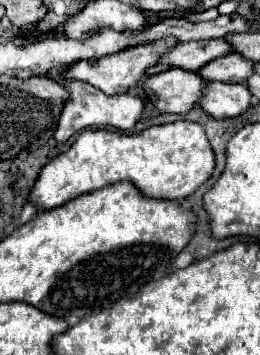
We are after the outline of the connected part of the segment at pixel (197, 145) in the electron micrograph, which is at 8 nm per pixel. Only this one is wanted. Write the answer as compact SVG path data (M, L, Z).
M178 120L150 126L138 134L122 134L118 130L84 130L68 152L58 154L42 168L30 192L30 200L38 204L40 212L44 212L122 180L132 182L144 196L180 200L196 192L212 176L214 166L214 150L204 128L196 122Z

